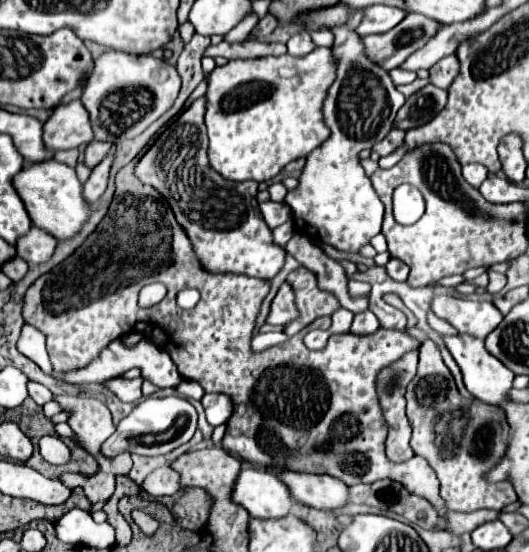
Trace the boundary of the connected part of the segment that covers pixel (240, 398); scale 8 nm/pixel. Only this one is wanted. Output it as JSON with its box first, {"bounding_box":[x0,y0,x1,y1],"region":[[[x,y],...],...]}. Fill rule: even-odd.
{"bounding_box":[22,139,498,535],"region":[[[155,139],[150,140],[132,163],[124,165],[116,173],[114,199],[108,207],[108,213],[98,223],[98,227],[88,235],[88,239],[68,259],[64,259],[52,271],[38,277],[26,291],[26,297],[24,297],[26,305],[22,309],[24,321],[38,327],[46,335],[46,349],[54,371],[66,373],[88,365],[92,359],[100,355],[100,351],[112,339],[134,333],[134,329],[140,331],[144,337],[158,337],[158,329],[162,329],[166,337],[170,337],[170,341],[176,343],[178,347],[160,347],[160,349],[170,353],[172,361],[178,367],[178,373],[184,379],[198,381],[206,393],[226,393],[232,397],[234,413],[226,423],[226,435],[224,435],[222,447],[228,453],[240,457],[242,461],[256,463],[258,467],[280,465],[300,473],[318,473],[318,475],[326,473],[344,481],[346,485],[392,479],[400,483],[404,489],[408,489],[412,495],[424,497],[436,509],[438,517],[446,519],[446,531],[454,535],[472,533],[482,523],[496,519],[498,513],[488,509],[474,511],[474,513],[448,511],[444,507],[444,501],[438,495],[438,479],[424,458],[414,456],[400,464],[388,461],[384,453],[386,425],[380,413],[374,379],[376,379],[376,373],[382,369],[382,365],[388,365],[400,359],[406,351],[420,347],[420,343],[414,337],[394,329],[380,327],[372,335],[364,335],[364,337],[354,333],[330,335],[324,349],[310,351],[302,341],[304,335],[312,329],[330,327],[330,317],[318,317],[310,327],[302,329],[286,343],[270,347],[258,355],[252,355],[250,341],[252,341],[254,319],[260,311],[262,299],[270,289],[270,283],[256,281],[254,277],[232,275],[232,273],[210,275],[210,273],[204,273],[204,269],[200,269],[196,255],[192,253],[192,243],[188,241],[184,229],[180,229],[180,225],[176,223],[172,209],[168,209],[168,203],[150,185],[136,181],[132,173],[132,167],[138,163]],[[152,281],[162,281],[168,287],[168,295],[158,305],[152,305],[150,309],[142,309],[138,305],[138,293],[146,283],[152,283]],[[186,287],[198,289],[202,299],[194,309],[188,309],[188,311],[176,309],[174,293]]]}

